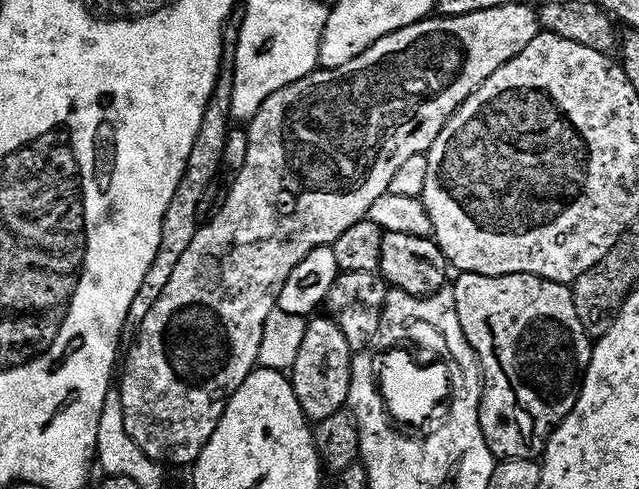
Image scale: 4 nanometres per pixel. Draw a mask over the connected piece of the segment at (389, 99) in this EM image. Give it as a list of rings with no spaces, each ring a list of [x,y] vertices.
[[[398,31],[394,35],[386,35],[386,39],[378,39],[374,47],[362,51],[358,59],[350,59],[346,67],[337,69],[317,68],[306,79],[298,79],[290,87],[282,87],[282,91],[274,91],[266,103],[258,111],[258,115],[252,118],[248,129],[248,150],[244,153],[244,166],[240,169],[240,174],[236,177],[236,182],[232,185],[232,190],[228,193],[228,202],[220,209],[220,214],[213,219],[209,225],[201,224],[194,236],[193,243],[187,248],[182,259],[178,260],[178,265],[172,270],[170,283],[166,283],[166,291],[162,291],[162,299],[154,303],[150,310],[150,315],[146,315],[146,323],[142,323],[140,334],[136,340],[131,342],[128,358],[123,358],[124,378],[119,378],[118,408],[124,413],[124,426],[150,455],[150,459],[163,463],[165,466],[188,465],[195,466],[196,461],[202,455],[206,443],[214,435],[218,423],[228,406],[228,400],[246,383],[246,379],[259,366],[259,347],[262,345],[263,331],[266,328],[266,321],[270,313],[277,309],[279,303],[279,293],[283,285],[290,277],[290,273],[312,251],[316,248],[326,248],[333,246],[335,241],[354,227],[359,221],[365,220],[374,203],[382,196],[389,193],[390,183],[394,183],[394,175],[398,175],[399,169],[404,166],[409,159],[422,157],[431,149],[438,135],[446,127],[446,123],[466,103],[466,99],[475,89],[480,86],[494,71],[498,71],[514,55],[520,52],[516,50],[516,33],[403,33]]]

